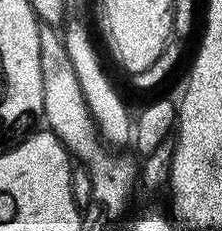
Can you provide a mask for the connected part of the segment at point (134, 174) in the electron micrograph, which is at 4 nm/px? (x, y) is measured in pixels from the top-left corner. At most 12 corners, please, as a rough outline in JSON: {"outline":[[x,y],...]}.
{"outline":[[39,25],[45,125],[122,210],[139,167],[98,137],[65,37]]}

